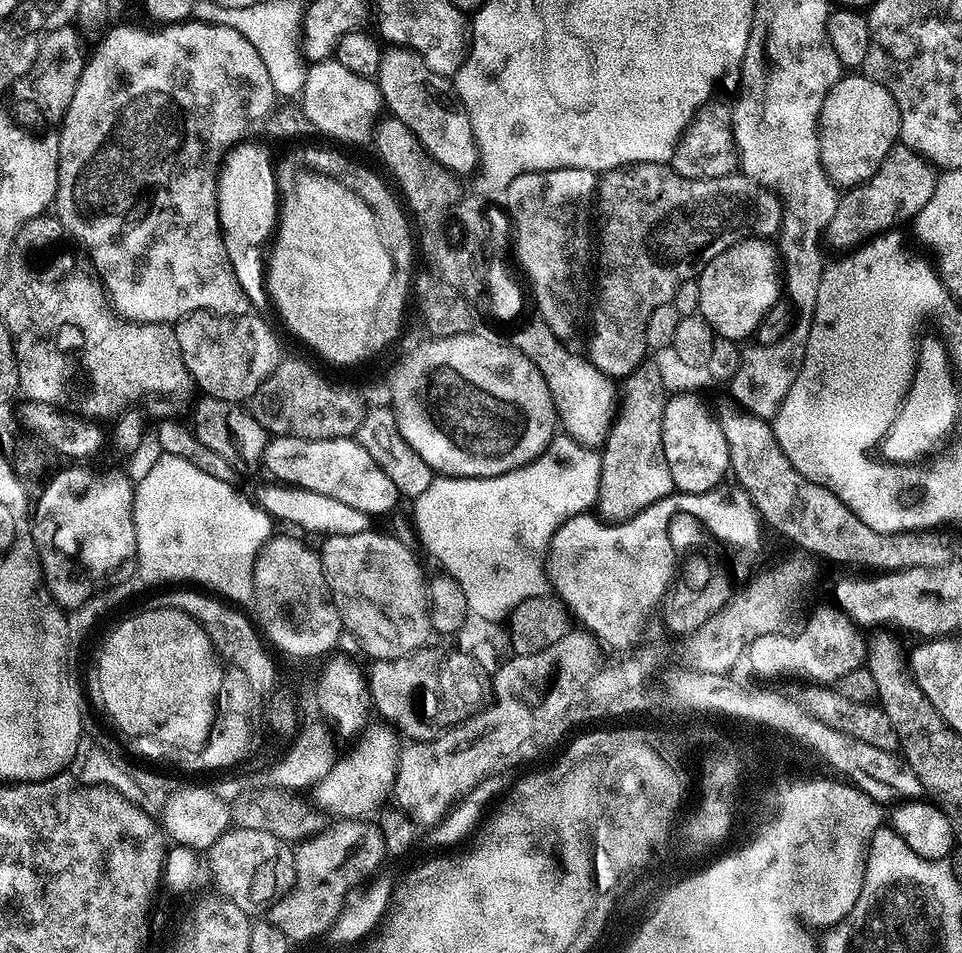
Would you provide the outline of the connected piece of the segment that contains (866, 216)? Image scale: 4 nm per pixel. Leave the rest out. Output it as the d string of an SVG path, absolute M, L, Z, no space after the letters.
M897 143L890 154L886 154L880 169L865 184L849 188L840 196L826 233L827 243L832 243L836 248L844 248L840 250L852 250L865 238L895 229L896 223L915 221L922 206L930 202L937 177L938 169L935 164L906 145Z

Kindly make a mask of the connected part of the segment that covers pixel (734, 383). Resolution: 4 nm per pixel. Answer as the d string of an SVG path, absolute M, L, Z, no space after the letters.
M807 319L795 321L788 335L773 344L749 343L740 353L740 369L730 382L731 399L744 411L760 420L771 421L780 409L780 404L790 394L790 386L794 386L794 378L798 378L798 370L802 370L802 362L806 358L806 342L808 341Z

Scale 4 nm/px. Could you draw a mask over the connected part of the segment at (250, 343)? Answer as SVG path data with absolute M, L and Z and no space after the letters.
M192 312L175 325L182 362L186 362L193 385L203 395L246 402L280 364L282 353L275 334L266 321L252 315L256 314L215 316L213 312Z

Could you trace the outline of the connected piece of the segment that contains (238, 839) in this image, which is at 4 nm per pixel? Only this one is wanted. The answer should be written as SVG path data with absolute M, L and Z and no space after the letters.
M229 827L206 852L206 868L210 880L217 884L219 895L224 896L238 910L249 914L267 913L278 901L291 892L296 881L293 845L274 838L274 834L262 834L262 830L246 830Z

